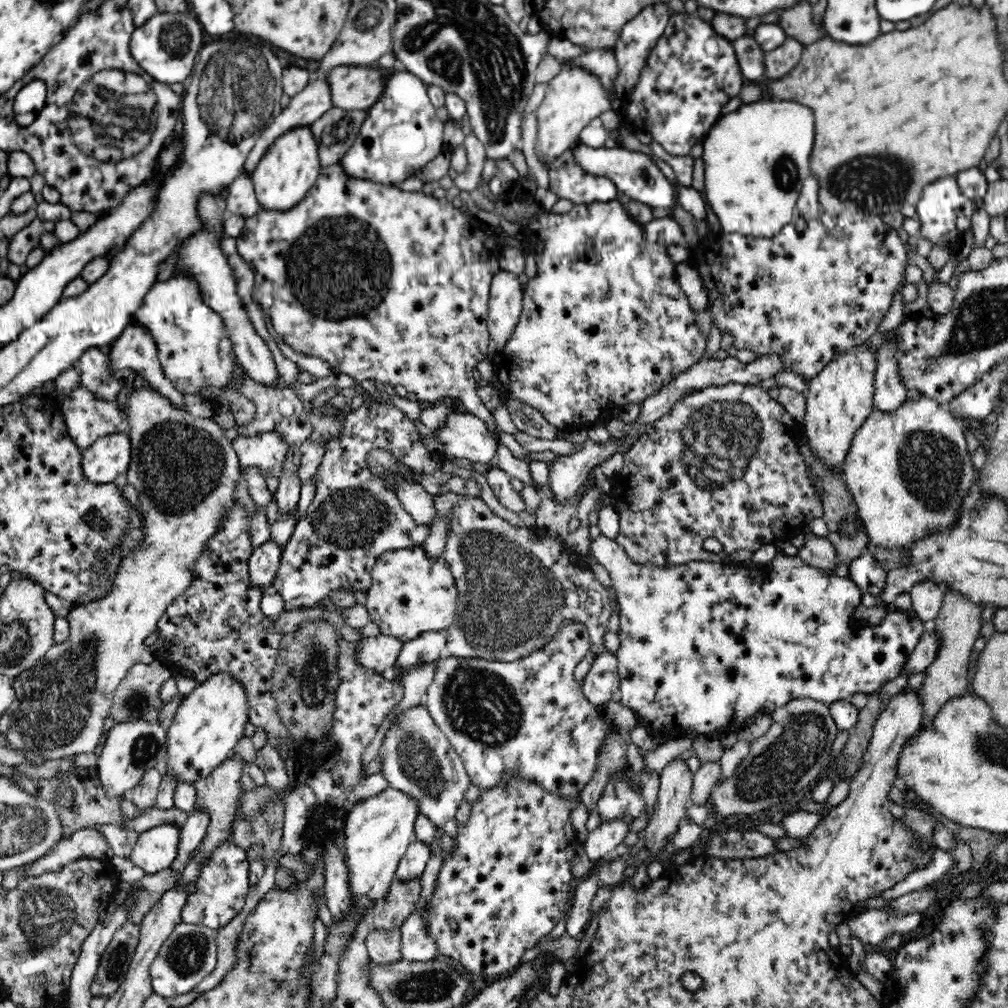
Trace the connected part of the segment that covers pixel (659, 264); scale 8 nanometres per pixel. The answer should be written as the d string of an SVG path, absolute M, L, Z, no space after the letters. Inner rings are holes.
M618 198L608 202L590 202L588 204L573 204L572 208L564 214L540 213L537 219L523 219L519 222L521 232L527 239L530 254L534 255L537 271L536 276L530 278L523 288L523 307L519 323L512 331L511 337L506 341L504 348L489 355L492 359L494 389L498 392L511 394L522 404L538 409L544 418L554 426L566 424L586 424L598 422L608 418L614 410L626 404L642 402L651 394L660 391L664 384L670 383L681 372L688 370L698 360L704 358L706 341L700 329L696 327L694 319L694 304L687 299L686 293L677 281L675 268L677 263L666 255L666 246L656 242L644 241L643 225L638 224L620 203Z

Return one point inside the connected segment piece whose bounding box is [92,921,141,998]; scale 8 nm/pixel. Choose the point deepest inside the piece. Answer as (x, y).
(114, 964)

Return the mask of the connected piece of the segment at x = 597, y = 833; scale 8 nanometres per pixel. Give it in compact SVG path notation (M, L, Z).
M614 819L602 822L600 826L588 832L586 840L583 842L588 858L595 862L608 854L614 854L616 846L624 842L630 825L630 821Z

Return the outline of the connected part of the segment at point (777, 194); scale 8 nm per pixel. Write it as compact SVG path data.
M763 97L751 104L741 105L735 112L721 116L711 127L711 130L705 135L703 140L704 153L702 158L705 167L705 189L703 191L706 192L706 200L710 204L710 208L720 221L722 232L738 232L751 236L751 238L774 238L785 224L791 222L796 212L800 186L802 186L804 178L810 176L810 154L812 154L812 146L814 146L814 122L814 112L808 106L799 104L798 101Z

